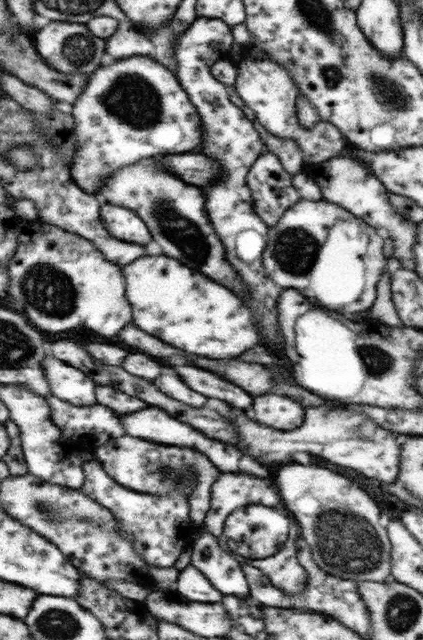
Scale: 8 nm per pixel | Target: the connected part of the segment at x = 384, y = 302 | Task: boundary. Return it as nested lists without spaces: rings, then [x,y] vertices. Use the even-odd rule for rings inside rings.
[[[377,228],[377,230],[387,241],[387,264],[386,272],[383,274],[382,280],[378,283],[377,300],[374,302],[374,306],[371,306],[369,319],[379,320],[379,322],[390,327],[403,327],[403,322],[401,322],[391,298],[390,289],[392,276],[394,276],[394,272],[397,269],[402,268],[402,263],[395,258],[394,240],[389,238],[383,228]]]

